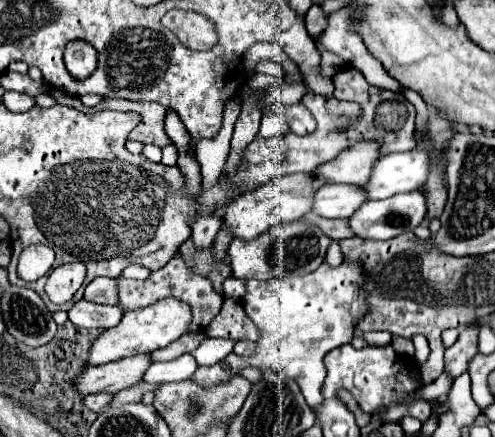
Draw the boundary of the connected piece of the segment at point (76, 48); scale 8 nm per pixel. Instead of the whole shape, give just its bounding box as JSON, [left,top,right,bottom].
[64,41,96,81]

